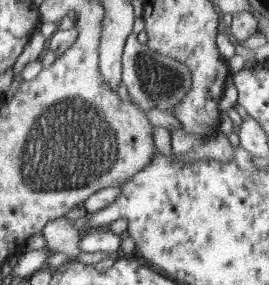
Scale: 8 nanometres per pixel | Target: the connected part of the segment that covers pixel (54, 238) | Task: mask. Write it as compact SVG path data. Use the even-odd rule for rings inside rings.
M62 216L47 223L41 231L49 249L71 255L75 254L71 260L77 259L77 254L81 252L78 249L80 231L76 229L74 220Z

